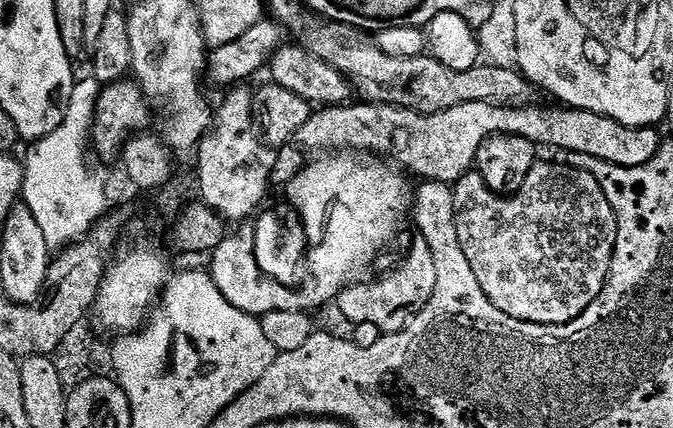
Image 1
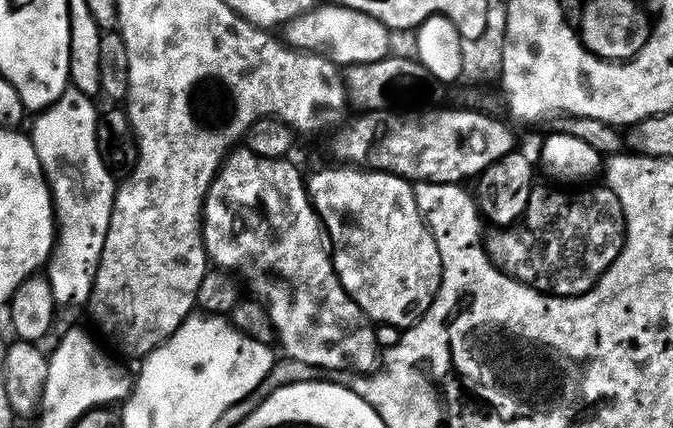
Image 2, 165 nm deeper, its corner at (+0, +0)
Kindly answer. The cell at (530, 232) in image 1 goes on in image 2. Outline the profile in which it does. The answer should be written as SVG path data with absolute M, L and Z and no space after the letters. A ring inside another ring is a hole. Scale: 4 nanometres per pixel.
M607 186L583 190L548 187L552 188L533 187L519 226L487 233L488 258L505 276L541 294L553 298L585 296L624 249L624 211Z

